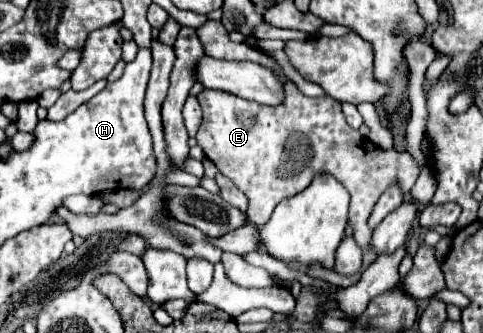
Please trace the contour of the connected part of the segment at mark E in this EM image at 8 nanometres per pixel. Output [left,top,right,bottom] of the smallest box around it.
[196,21,421,287]

